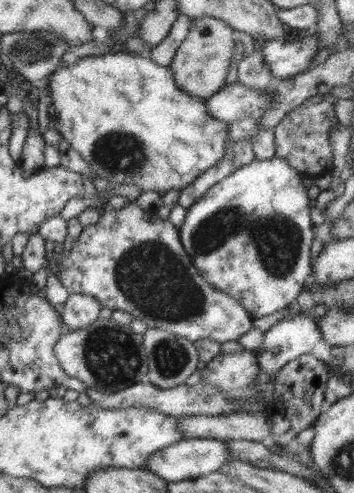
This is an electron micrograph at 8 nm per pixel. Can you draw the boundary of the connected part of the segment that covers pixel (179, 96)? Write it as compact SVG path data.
M107 51L99 57L84 57L76 61L74 65L68 67L56 68L49 75L49 92L52 98L51 113L53 118L53 127L65 137L70 147L75 149L88 165L99 175L104 177L112 184L130 184L143 189L143 191L162 191L166 193L170 189L182 189L191 181L194 181L206 169L215 166L226 153L226 144L229 141L228 122L216 120L214 116L210 116L210 112L206 107L206 100L201 97L194 97L185 91L182 91L176 84L173 78L173 73L170 67L164 68L154 64L154 61L147 55L141 54L124 54L120 51Z

